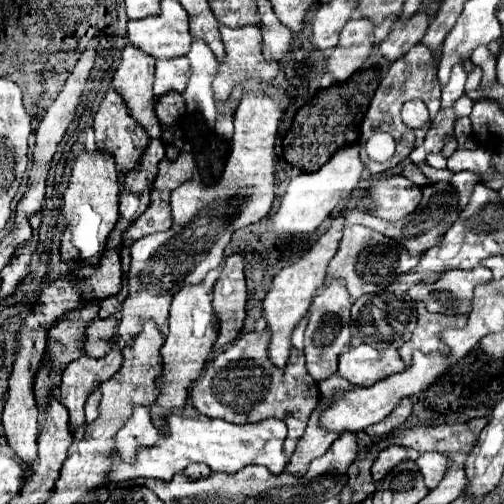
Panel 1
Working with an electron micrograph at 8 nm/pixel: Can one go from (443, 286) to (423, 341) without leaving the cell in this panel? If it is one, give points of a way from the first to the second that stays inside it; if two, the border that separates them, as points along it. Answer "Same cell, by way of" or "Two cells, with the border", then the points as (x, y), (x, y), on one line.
Two cells, with the border (414, 303), (422, 301), (422, 303), (426, 304), (428, 311), (444, 312), (446, 315), (467, 314)

